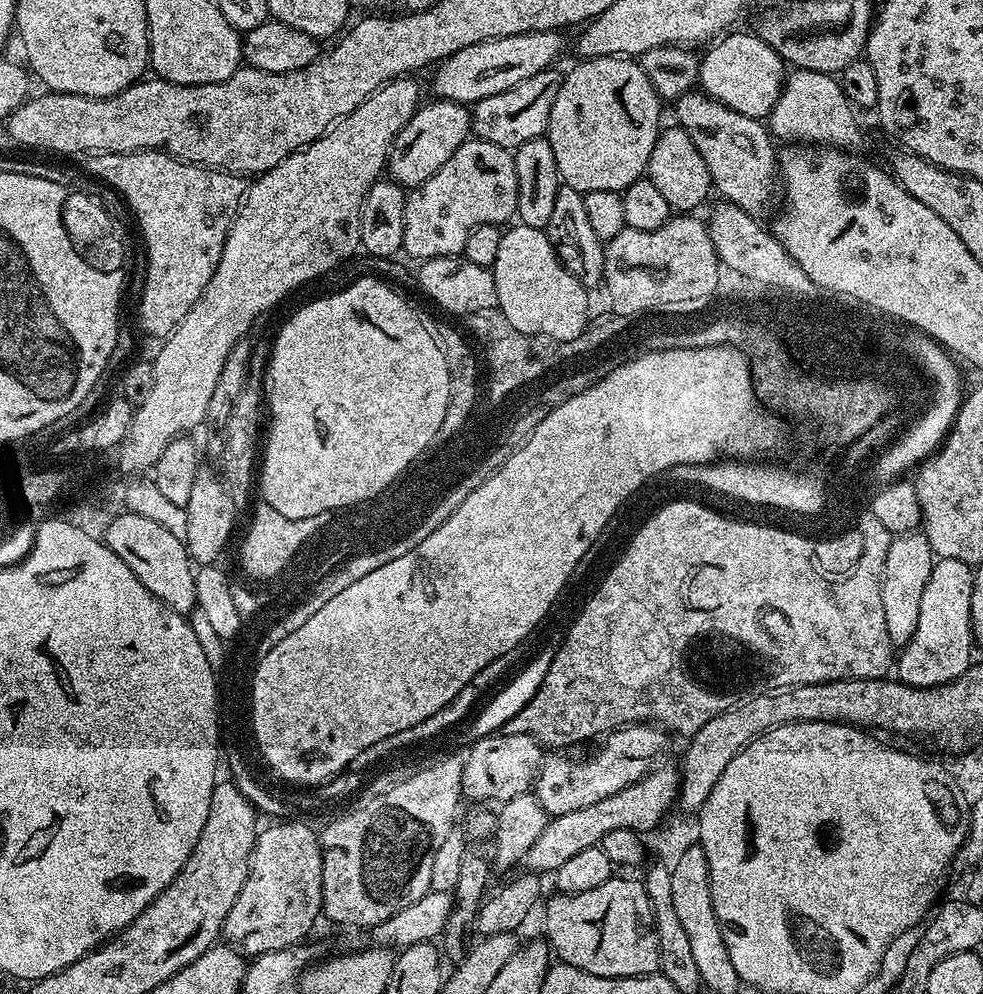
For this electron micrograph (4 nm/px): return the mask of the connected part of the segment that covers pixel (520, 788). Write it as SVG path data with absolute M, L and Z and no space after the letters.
M499 734L471 741L472 749L464 756L464 769L460 782L463 799L468 802L503 802L525 795L533 787L546 752L539 740L526 734Z

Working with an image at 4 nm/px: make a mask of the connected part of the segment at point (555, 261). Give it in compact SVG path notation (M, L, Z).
M517 223L515 227L509 227L509 232L505 231L501 235L498 242L498 258L494 258L492 267L498 309L506 316L514 330L529 338L549 336L550 339L556 340L555 342L574 339L590 319L589 293L566 271L563 262L556 256L556 249L541 229L531 228L522 223Z

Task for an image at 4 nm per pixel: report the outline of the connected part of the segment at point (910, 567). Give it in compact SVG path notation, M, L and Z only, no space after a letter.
M913 530L897 535L888 547L884 572L880 575L880 593L882 594L882 611L886 613L886 634L890 636L893 646L908 644L914 634L914 626L918 624L918 606L922 604L922 590L926 590L926 578L930 578L930 570L934 563L934 555L930 542L923 531Z

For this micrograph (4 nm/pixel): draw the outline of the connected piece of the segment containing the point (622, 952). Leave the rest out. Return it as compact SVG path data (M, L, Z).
M616 874L611 880L602 882L602 886L594 886L594 890L556 894L556 897L546 904L543 905L543 935L559 963L586 970L590 974L598 974L602 978L650 976L659 969L658 934L652 922L650 898L639 879L623 880L620 874Z

